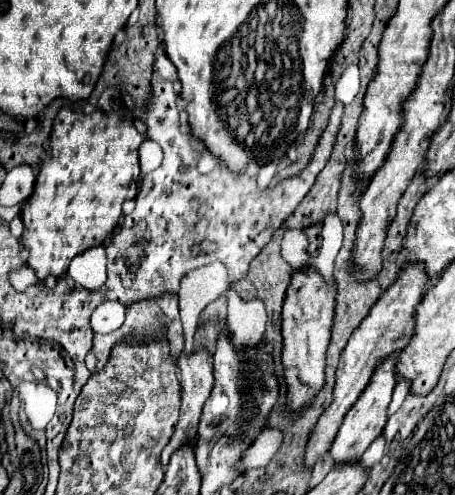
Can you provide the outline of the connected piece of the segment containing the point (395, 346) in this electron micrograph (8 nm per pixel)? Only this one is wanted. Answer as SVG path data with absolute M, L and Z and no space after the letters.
M413 265L407 269L399 271L399 281L393 283L389 287L387 293L383 293L383 297L375 303L375 307L371 309L369 317L357 327L357 331L351 335L347 347L341 353L339 359L339 367L337 367L337 387L333 393L333 403L331 407L321 415L309 445L307 445L307 453L305 453L305 463L309 467L313 467L319 459L323 459L329 453L329 447L335 439L335 433L345 417L345 413L351 409L351 405L359 399L359 395L365 391L367 383L371 381L371 375L375 371L375 367L381 363L381 359L389 357L391 353L401 351L401 347L407 345L407 339L413 333L413 315L415 315L415 307L417 303L423 299L423 293L427 289L429 281L427 275L423 271L423 267Z

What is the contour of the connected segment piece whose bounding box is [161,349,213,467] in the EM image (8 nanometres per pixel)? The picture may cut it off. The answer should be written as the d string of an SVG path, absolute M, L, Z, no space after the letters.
M205 349L197 351L193 355L181 355L179 361L177 361L177 367L179 367L179 383L181 383L181 413L179 413L179 421L175 425L173 437L167 443L167 447L163 449L163 453L161 453L163 467L169 463L169 457L173 455L173 451L177 451L183 445L189 445L189 443L195 441L201 409L203 409L203 405L205 405L205 401L207 401L207 397L211 393L211 387L213 387L213 375L211 375L213 367L209 363L209 353Z

